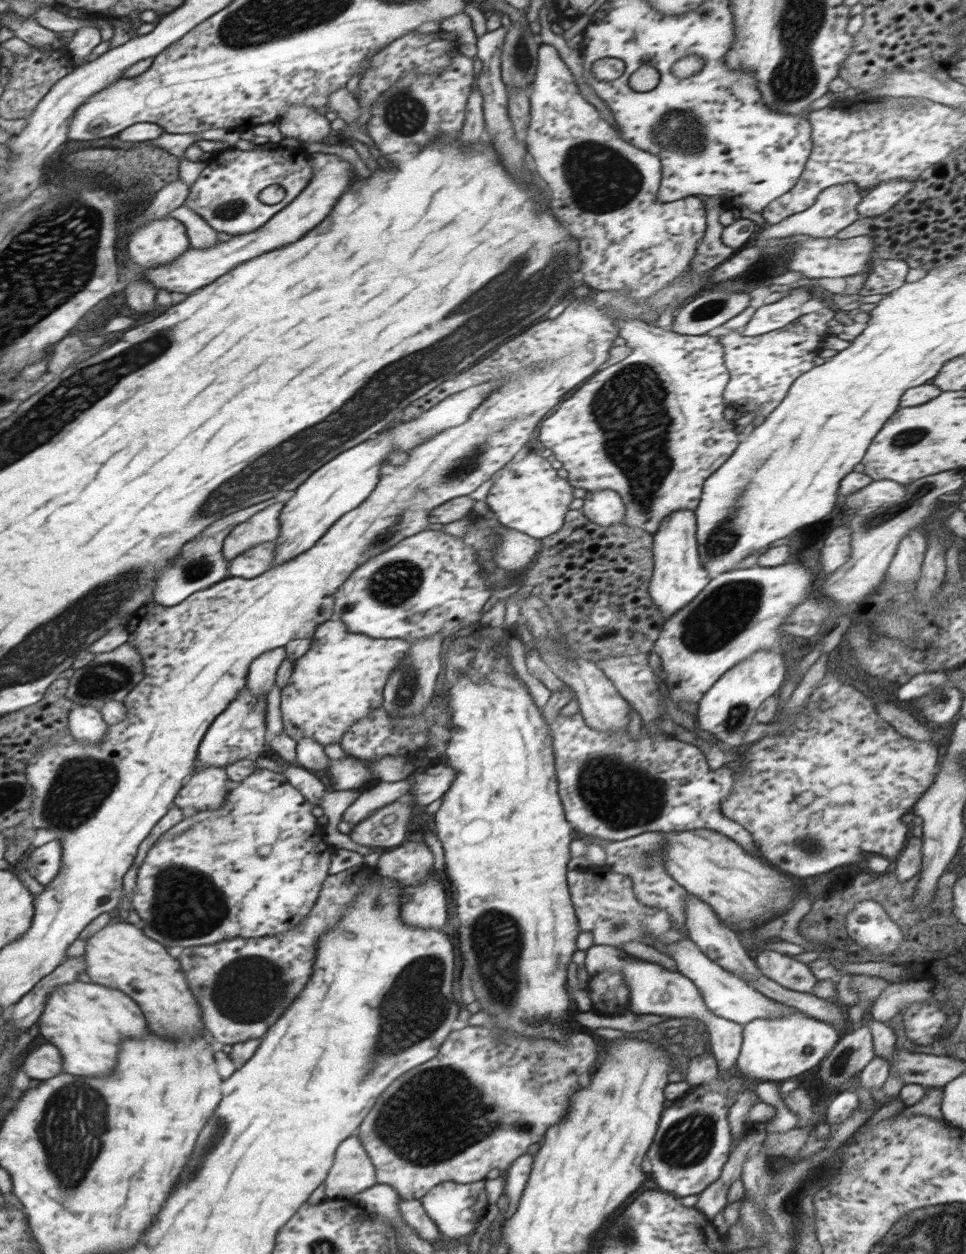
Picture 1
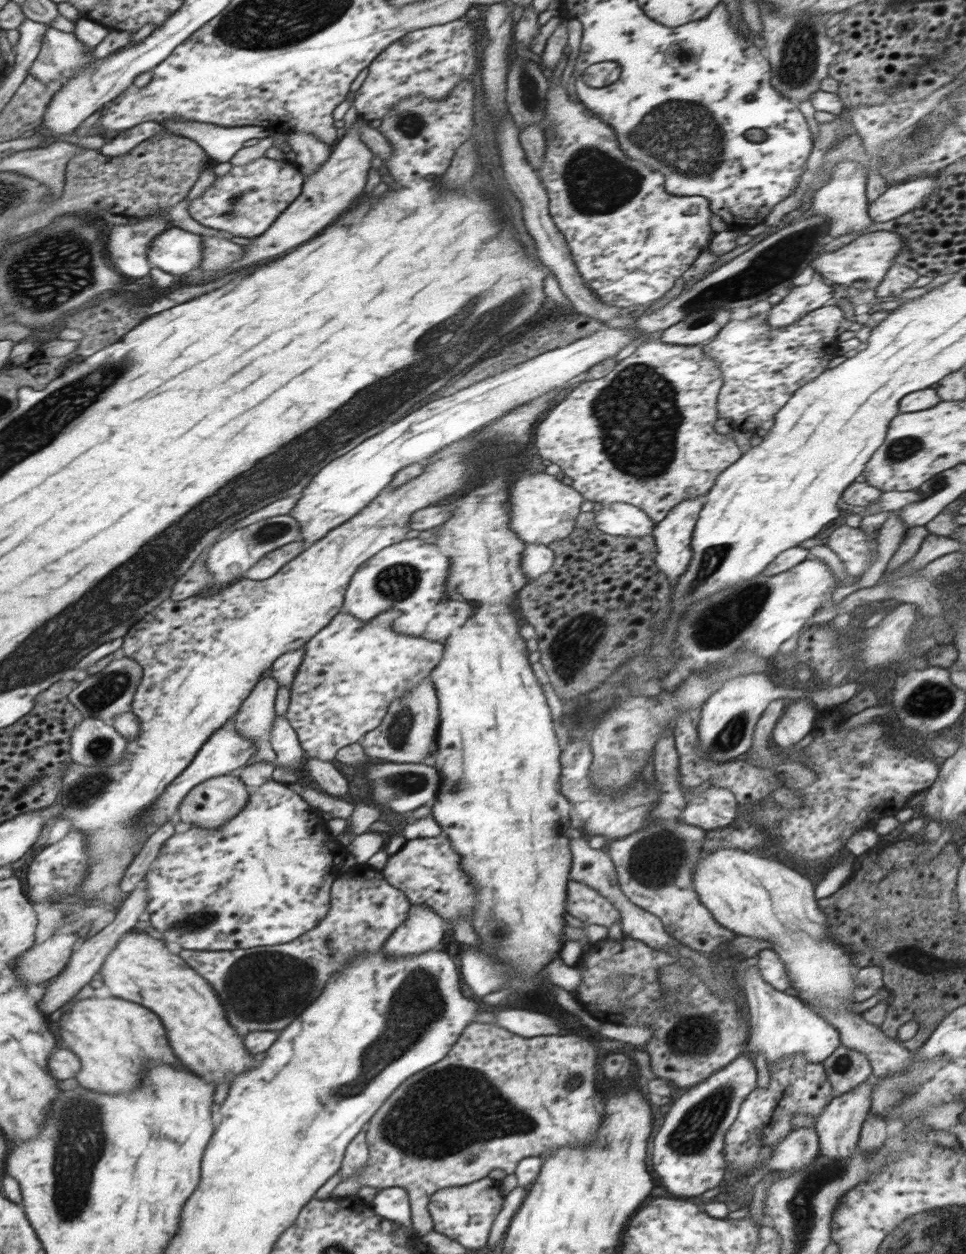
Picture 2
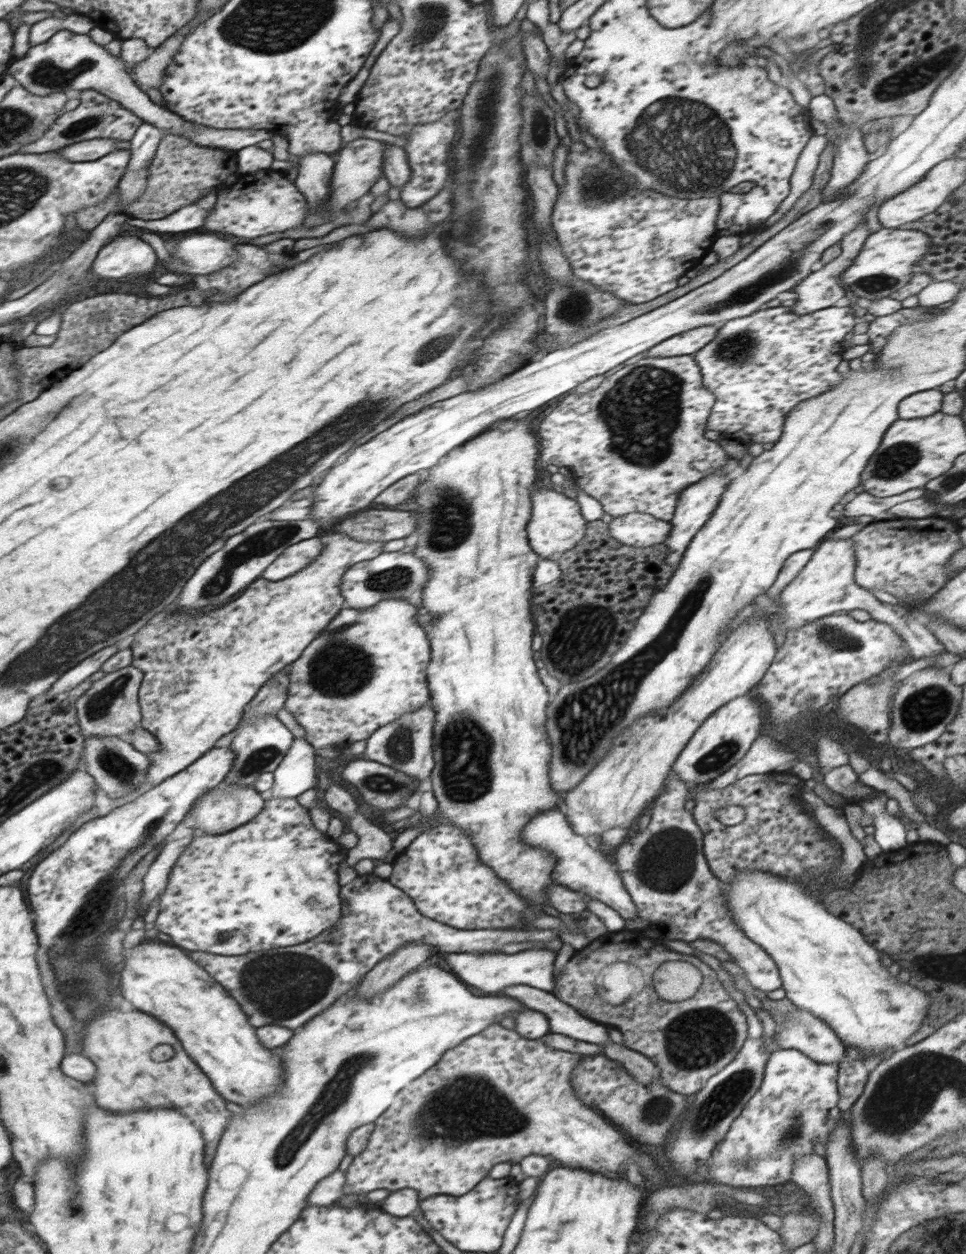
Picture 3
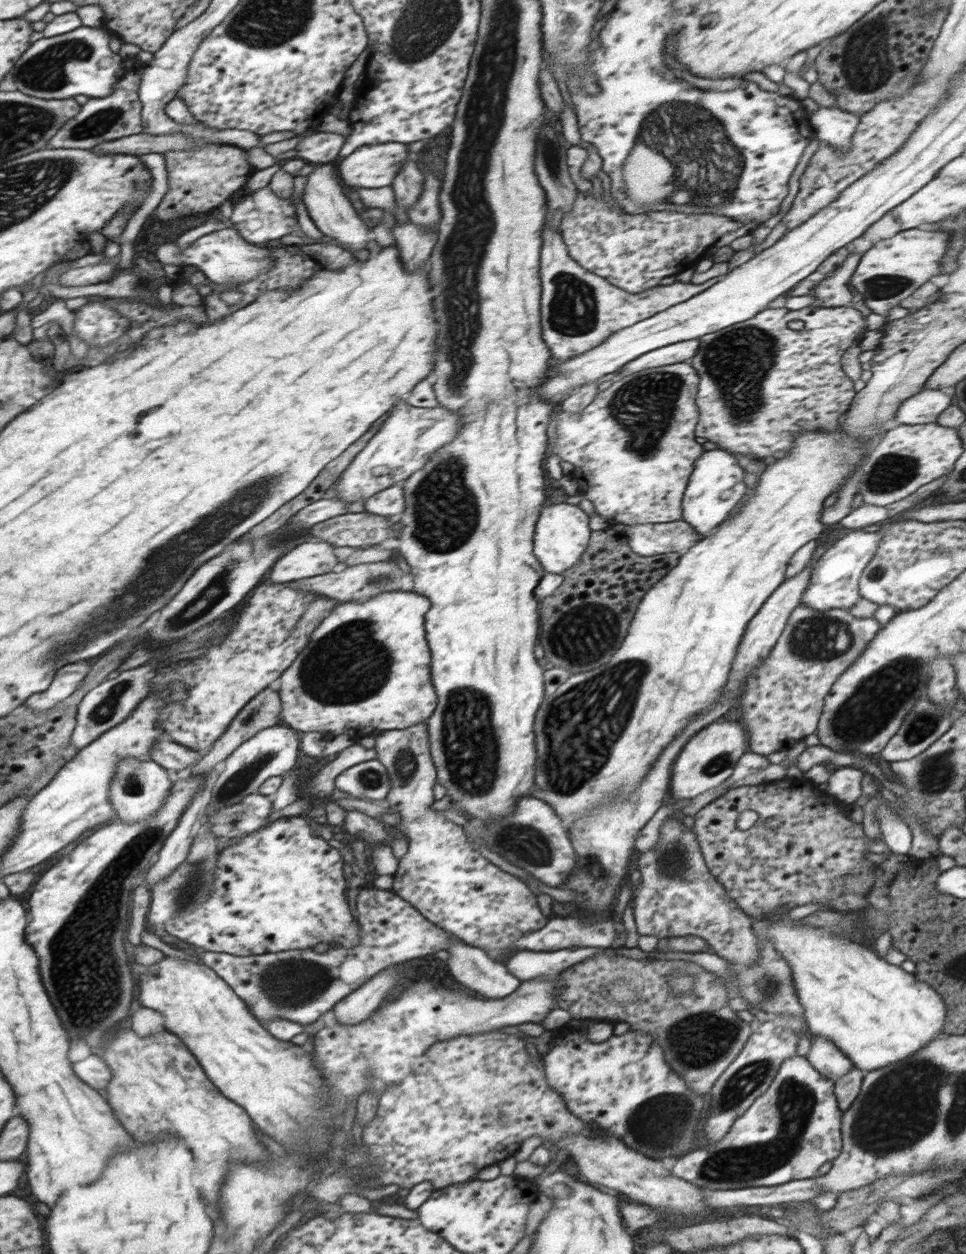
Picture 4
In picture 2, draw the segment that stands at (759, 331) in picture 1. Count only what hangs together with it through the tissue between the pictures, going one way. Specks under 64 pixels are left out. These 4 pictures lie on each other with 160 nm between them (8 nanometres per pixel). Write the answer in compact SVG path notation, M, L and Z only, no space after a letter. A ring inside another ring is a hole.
M815 272L809 284L792 286L788 296L772 306L763 317L766 324L770 324L770 328L784 328L824 307L831 298L833 298L832 285L821 274Z

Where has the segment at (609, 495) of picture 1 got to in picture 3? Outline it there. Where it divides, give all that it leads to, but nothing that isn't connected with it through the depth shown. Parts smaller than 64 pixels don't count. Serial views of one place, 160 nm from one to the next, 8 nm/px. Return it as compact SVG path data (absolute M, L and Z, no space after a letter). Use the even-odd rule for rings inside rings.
M631 512L614 518L608 524L608 530L612 538L622 544L648 548L665 542L671 531L671 522L658 520L646 513Z

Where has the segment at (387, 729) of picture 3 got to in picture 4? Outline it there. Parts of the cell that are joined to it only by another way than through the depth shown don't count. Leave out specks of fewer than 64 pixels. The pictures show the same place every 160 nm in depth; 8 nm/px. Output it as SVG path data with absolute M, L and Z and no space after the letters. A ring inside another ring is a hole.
M426 721L402 730L381 731L379 734L376 734L375 737L375 751L377 752L376 759L386 767L390 783L392 783L392 786L390 786L390 792L388 792L388 796L386 796L386 801L390 803L388 804L390 812L400 814L400 823L395 825L392 830L395 831L396 834L405 837L408 841L408 852L399 860L398 870L393 875L392 890L396 892L398 896L401 896L404 900L407 900L412 904L413 907L420 912L420 915L424 916L428 921L443 928L454 937L463 940L467 945L484 949L488 954L490 954L490 958L494 958L495 961L498 961L498 958L502 958L504 950L508 950L508 946L515 942L515 940L544 928L544 925L547 924L546 918L548 917L544 916L544 914L540 912L538 899L533 890L517 876L505 872L500 869L500 867L490 863L490 861L482 857L480 851L472 850L468 840L466 839L466 834L464 833L463 821L459 821L455 816L453 816L453 814L438 812L432 808L432 804L434 804L433 789L435 784L437 784L437 770L434 766L429 749L429 734L427 733Z

